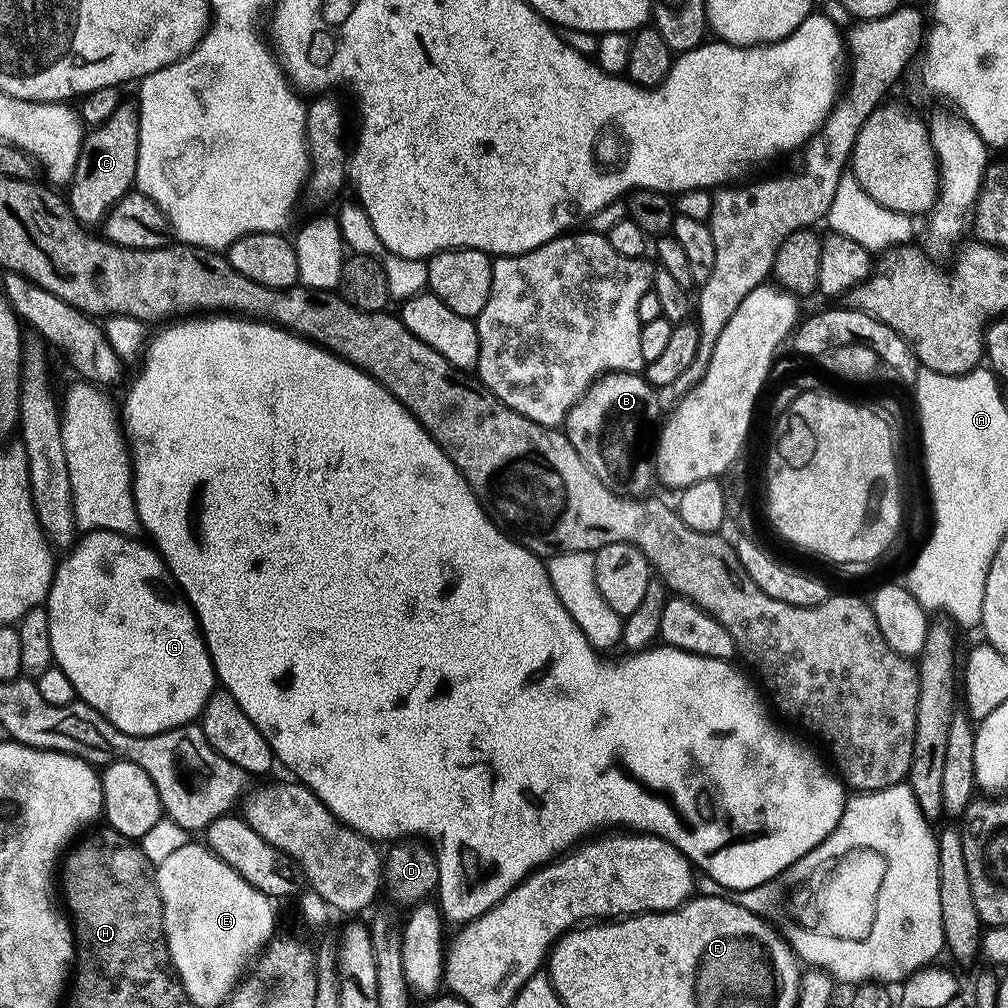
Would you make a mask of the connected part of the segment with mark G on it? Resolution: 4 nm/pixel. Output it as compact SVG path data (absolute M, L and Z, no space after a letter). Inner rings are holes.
M86 532L73 543L71 548L63 553L63 556L64 561L61 564L59 561L55 565L52 585L46 601L48 621L50 622L50 650L55 667L60 668L62 674L66 674L66 678L70 678L70 682L74 682L77 697L87 697L92 702L100 702L96 700L104 699L112 700L112 704L100 702L95 707L98 714L102 714L107 720L111 720L114 726L118 726L118 730L122 730L126 734L149 736L177 728L183 724L193 723L203 713L206 702L211 698L218 681L212 659L208 653L208 647L204 645L204 635L199 630L192 607L189 606L188 599L184 597L180 587L176 585L176 580L170 574L170 570L159 552L151 543L140 538L123 536L117 532Z

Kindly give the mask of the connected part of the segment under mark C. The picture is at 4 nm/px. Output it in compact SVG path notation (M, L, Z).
M128 102L120 103L105 121L95 125L83 137L72 180L66 188L68 205L79 224L99 225L114 206L114 202L133 191L138 170L139 141L140 110L135 103Z

